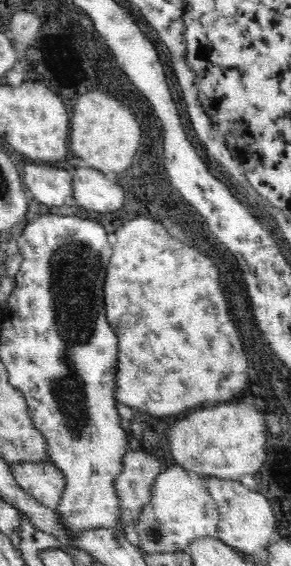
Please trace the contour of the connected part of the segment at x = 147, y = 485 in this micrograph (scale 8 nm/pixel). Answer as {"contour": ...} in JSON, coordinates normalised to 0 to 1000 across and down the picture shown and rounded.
{"contour":[[[454,795],[433,802],[426,829],[395,852],[426,896],[433,929],[474,917],[488,894],[515,887],[529,852],[570,829],[564,813],[522,799]]]}

